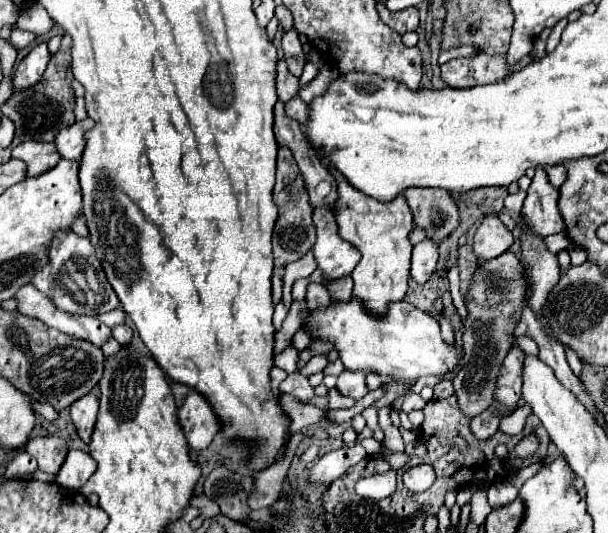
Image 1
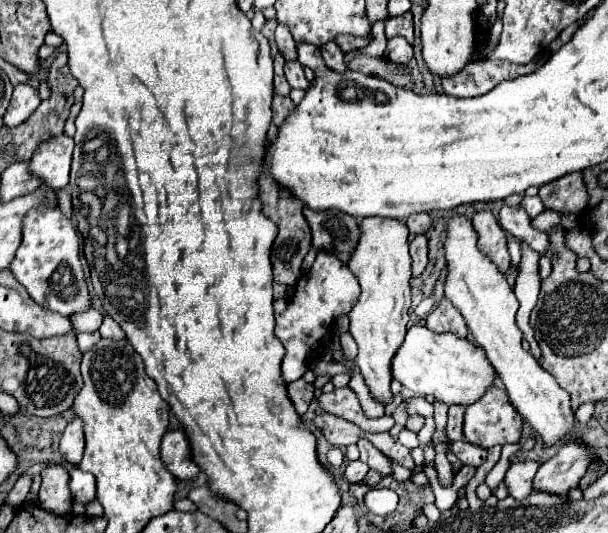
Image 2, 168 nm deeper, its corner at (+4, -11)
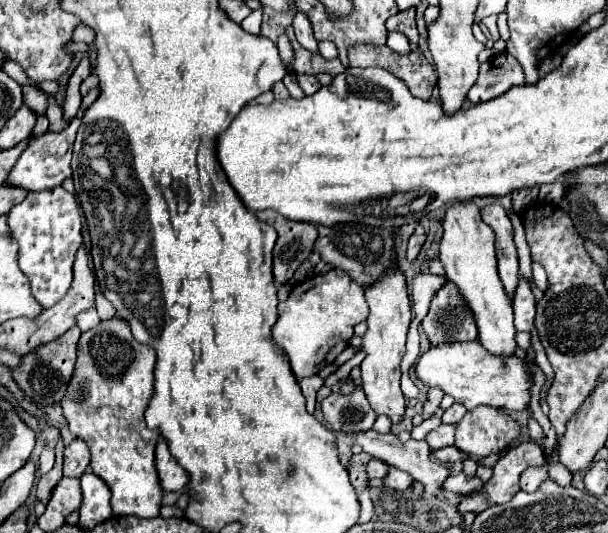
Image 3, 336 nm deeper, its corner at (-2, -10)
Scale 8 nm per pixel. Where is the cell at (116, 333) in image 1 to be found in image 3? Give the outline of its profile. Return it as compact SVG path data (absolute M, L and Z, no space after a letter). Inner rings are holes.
M96 295L96 309L98 309L98 315L100 315L102 321L104 321L104 319L112 319L112 317L116 315L112 303L110 303L108 299L104 299L102 295Z

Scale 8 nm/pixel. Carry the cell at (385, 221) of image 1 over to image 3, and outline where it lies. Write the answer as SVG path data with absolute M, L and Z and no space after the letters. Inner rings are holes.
M392 263L392 271L380 279L380 283L372 283L368 291L364 291L370 315L366 319L368 329L362 337L362 349L366 351L366 357L362 361L362 389L372 405L372 409L378 415L388 415L392 423L400 423L404 409L406 409L406 399L400 391L400 361L404 355L404 345L406 345L406 335L408 327L412 321L412 307L408 299L408 289L406 289L406 275L400 269L398 263Z

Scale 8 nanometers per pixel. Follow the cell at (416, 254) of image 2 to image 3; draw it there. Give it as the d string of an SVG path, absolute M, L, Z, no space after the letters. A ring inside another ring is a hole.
M414 233L414 235L410 237L410 241L408 241L408 253L406 253L406 257L408 257L410 263L420 255L420 249L422 249L424 241L426 241L426 235L424 235L424 233L422 233L422 235L416 235L416 233Z

